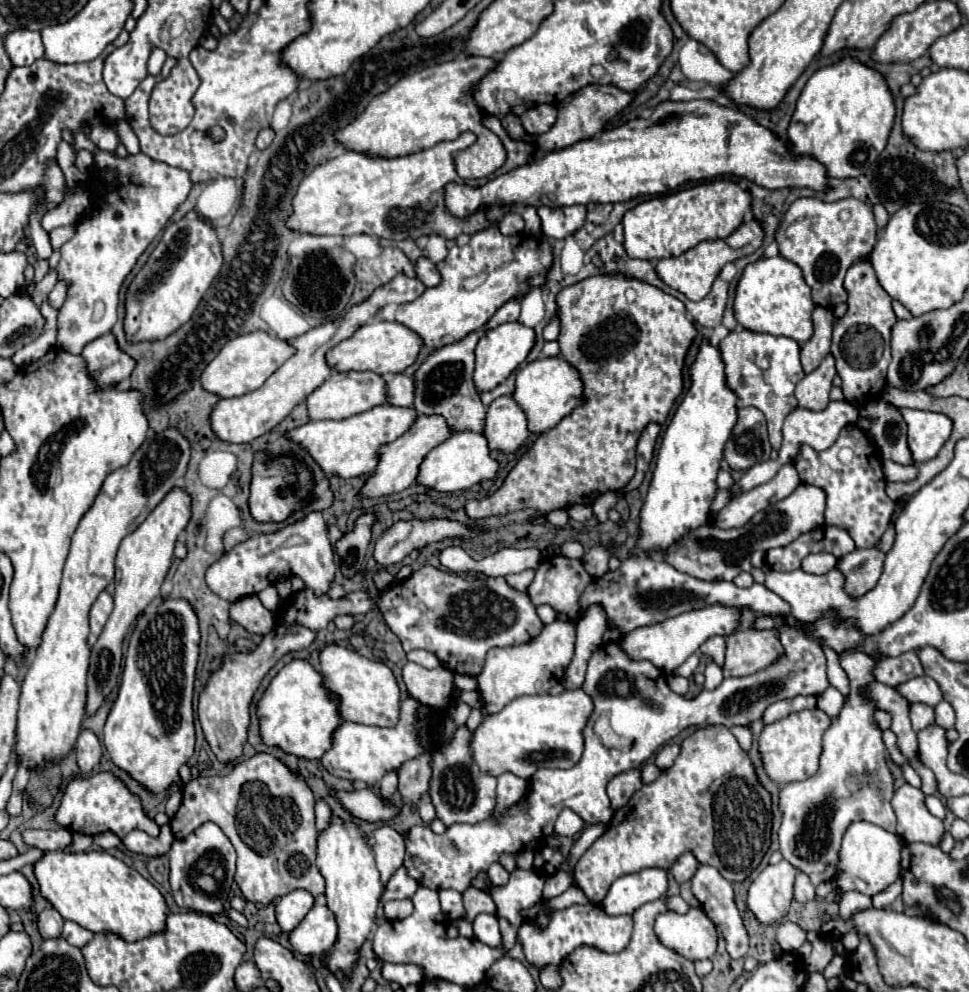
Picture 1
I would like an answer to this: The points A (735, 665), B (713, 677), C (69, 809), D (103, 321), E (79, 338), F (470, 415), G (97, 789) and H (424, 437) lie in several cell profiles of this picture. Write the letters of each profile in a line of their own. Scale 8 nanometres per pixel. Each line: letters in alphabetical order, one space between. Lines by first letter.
A
B
C G
D E
F
H

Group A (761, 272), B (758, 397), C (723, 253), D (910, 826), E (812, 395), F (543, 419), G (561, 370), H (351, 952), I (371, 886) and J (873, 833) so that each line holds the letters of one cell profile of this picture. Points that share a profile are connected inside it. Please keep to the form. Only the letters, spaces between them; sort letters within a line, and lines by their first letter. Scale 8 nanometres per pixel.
A
B
C
D
E
F G
H I
J

